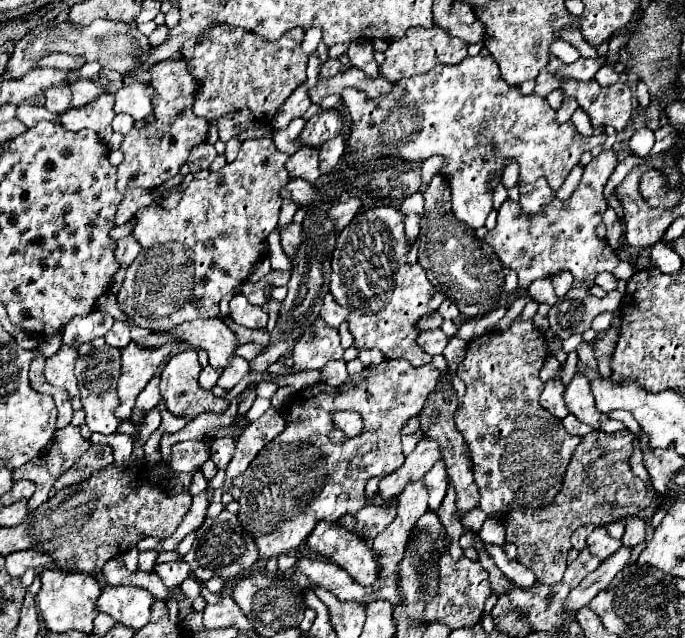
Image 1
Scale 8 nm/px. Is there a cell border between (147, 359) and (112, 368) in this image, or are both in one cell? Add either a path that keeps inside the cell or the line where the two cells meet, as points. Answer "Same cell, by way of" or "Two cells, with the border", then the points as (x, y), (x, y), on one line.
Two cells, with the border (121, 350), (122, 375), (120, 376), (117, 385), (120, 405), (116, 408), (116, 412), (117, 415), (119, 415), (119, 417), (124, 420)

